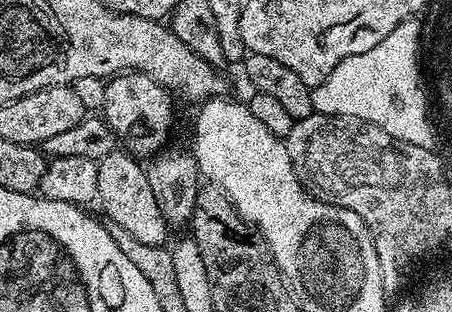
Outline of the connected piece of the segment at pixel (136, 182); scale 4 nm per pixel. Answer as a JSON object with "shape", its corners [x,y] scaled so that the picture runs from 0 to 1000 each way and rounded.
{"shape":[[[257,478],[239,490],[239,503],[215,513],[217,529],[217,635],[226,651],[223,686],[235,702],[257,708],[265,734],[316,785],[361,788],[369,772],[372,731],[363,708],[363,683],[354,683],[354,657],[345,657],[345,631],[327,593],[323,538],[299,500],[277,478]]]}

